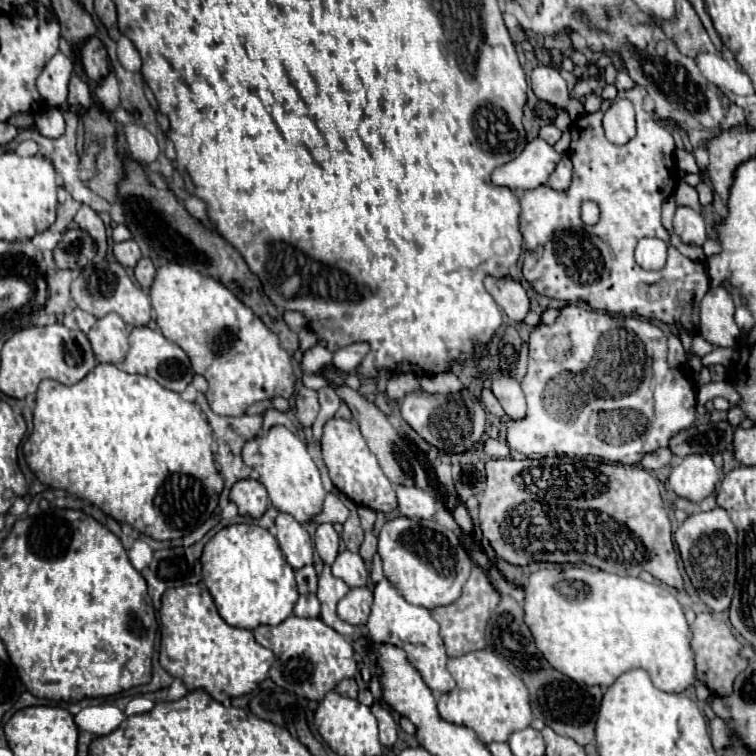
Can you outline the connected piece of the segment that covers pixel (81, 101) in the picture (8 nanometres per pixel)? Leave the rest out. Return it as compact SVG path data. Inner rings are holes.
M73 73L71 81L69 81L69 99L71 105L81 105L81 107L91 107L93 99L91 99L91 91L89 91L89 83L79 77L77 73Z

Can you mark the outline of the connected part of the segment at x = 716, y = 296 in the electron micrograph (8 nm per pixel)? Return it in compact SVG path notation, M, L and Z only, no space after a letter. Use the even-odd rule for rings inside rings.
M723 287L709 289L701 301L699 335L717 347L735 347L739 327L733 321L735 305Z

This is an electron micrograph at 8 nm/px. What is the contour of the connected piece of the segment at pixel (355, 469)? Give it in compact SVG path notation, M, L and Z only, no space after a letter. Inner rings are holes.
M329 419L323 427L323 461L327 465L329 477L333 485L351 501L355 501L361 507L369 507L377 513L391 513L397 509L397 499L395 499L395 489L393 483L385 477L381 471L377 457L369 451L365 437L361 435L359 425L351 419Z

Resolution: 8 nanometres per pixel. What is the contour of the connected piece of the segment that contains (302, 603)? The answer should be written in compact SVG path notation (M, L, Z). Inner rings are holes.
M301 595L295 609L293 609L293 615L297 615L297 617L319 617L319 611L321 611L321 603L319 603L317 595Z

